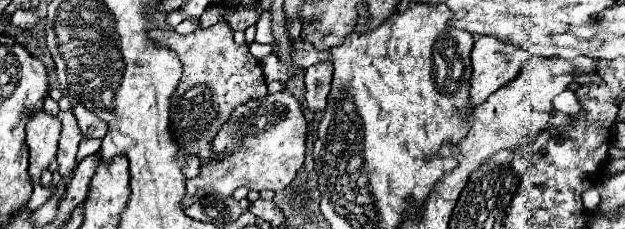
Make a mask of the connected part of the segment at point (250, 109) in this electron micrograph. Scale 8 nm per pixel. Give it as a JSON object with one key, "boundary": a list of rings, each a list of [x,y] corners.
{"boundary":[[[291,92],[267,94],[265,98],[249,100],[231,114],[231,120],[221,128],[217,140],[213,140],[215,158],[209,164],[201,164],[201,181],[197,178],[185,180],[187,194],[181,204],[184,208],[189,208],[213,192],[231,196],[239,186],[247,186],[251,190],[285,190],[305,162],[305,142],[307,120],[303,116],[299,100],[295,100]]]}

